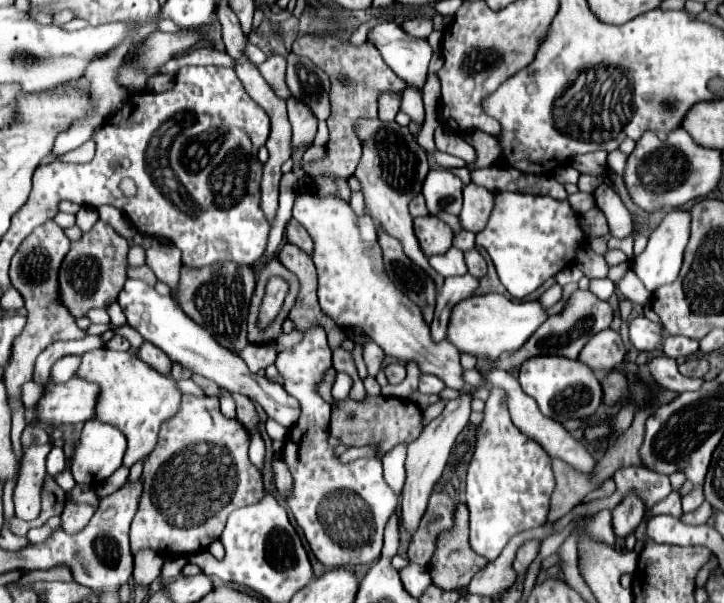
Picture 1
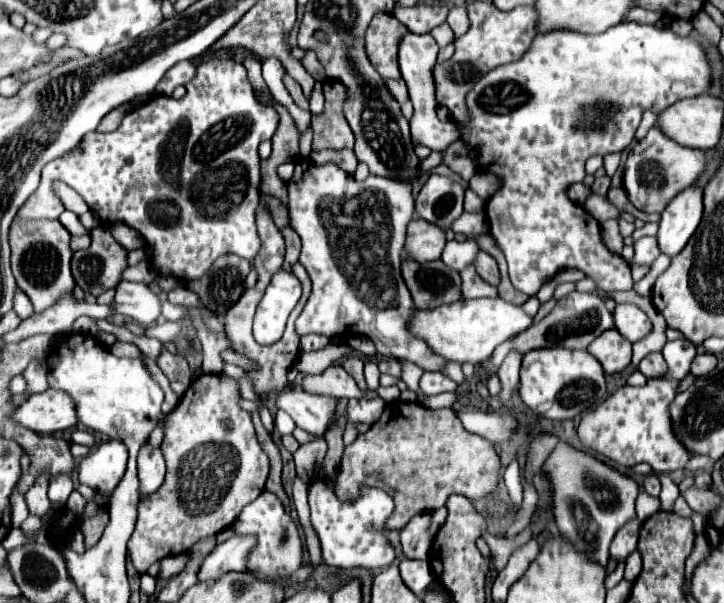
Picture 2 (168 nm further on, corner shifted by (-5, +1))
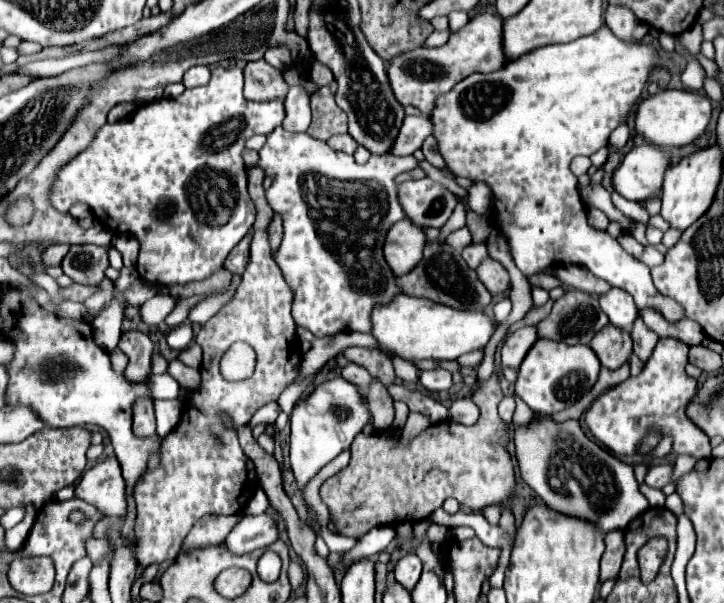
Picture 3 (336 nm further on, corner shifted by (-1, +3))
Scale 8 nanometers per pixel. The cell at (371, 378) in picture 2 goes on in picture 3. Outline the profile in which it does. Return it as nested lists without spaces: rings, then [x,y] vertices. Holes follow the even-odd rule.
[[[374,380],[374,384],[368,388],[366,398],[368,408],[372,412],[372,426],[378,430],[390,428],[394,420],[394,400],[388,390],[384,390],[378,380]]]

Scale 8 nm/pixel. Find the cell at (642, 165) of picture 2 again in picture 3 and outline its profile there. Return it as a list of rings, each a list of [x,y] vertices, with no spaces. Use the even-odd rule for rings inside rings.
[[[654,144],[632,148],[612,174],[612,188],[626,200],[640,202],[662,186],[670,156]]]

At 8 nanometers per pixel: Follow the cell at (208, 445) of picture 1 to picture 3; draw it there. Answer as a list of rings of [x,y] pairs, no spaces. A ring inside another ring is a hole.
[[[256,230],[250,246],[250,262],[242,274],[236,296],[222,306],[196,336],[196,342],[204,350],[200,366],[202,388],[186,394],[182,420],[174,432],[164,438],[160,448],[160,464],[156,468],[146,468],[134,490],[138,506],[136,556],[140,566],[172,562],[200,516],[242,512],[254,492],[256,468],[252,460],[244,456],[236,440],[236,428],[248,424],[258,408],[278,400],[282,390],[300,376],[302,362],[296,324],[290,316],[292,290],[270,252],[266,230]],[[236,340],[244,340],[254,348],[256,372],[248,380],[228,382],[222,378],[218,364],[222,354]],[[222,414],[230,416],[230,428],[224,426]],[[216,438],[220,438],[222,444],[216,444]]]

